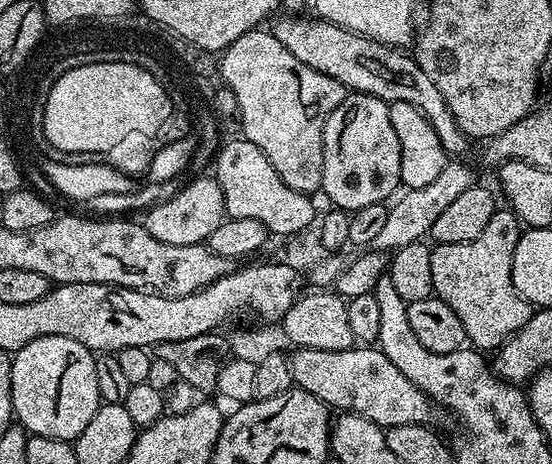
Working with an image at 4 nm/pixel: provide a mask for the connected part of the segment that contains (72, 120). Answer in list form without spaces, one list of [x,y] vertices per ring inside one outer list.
[[[131,62],[89,63],[67,70],[49,91],[43,127],[48,143],[68,155],[105,147],[131,129],[158,131],[173,108],[161,83]]]

